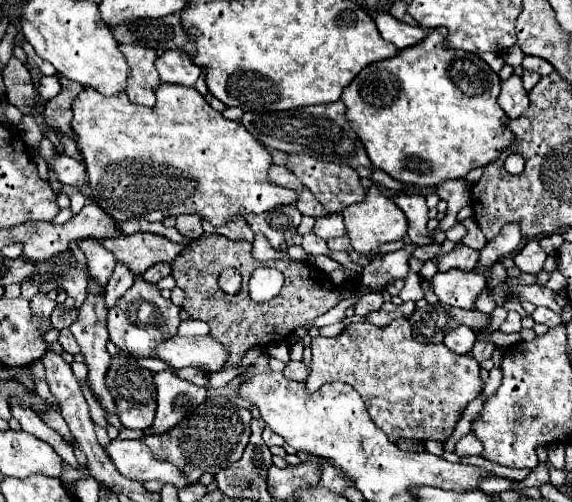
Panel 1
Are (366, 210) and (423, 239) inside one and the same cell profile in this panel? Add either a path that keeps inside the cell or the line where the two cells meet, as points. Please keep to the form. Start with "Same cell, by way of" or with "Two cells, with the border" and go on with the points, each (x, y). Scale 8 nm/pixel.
Two cells, with the border (392, 198), (392, 201), (404, 212), (404, 215), (406, 216), (407, 234)

